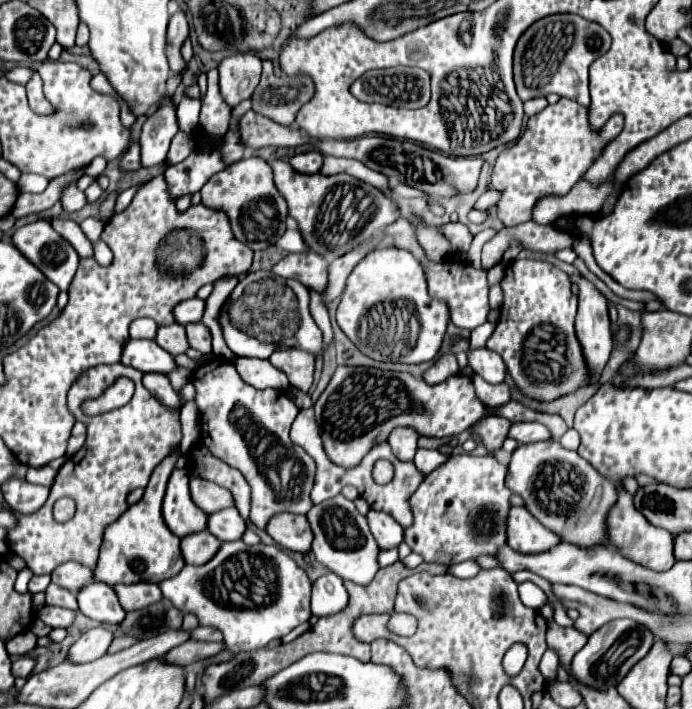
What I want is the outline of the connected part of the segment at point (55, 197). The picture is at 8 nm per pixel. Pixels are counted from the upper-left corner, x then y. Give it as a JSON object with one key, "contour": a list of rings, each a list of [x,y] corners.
{"contour":[[[74,170],[72,174],[64,174],[60,178],[50,180],[48,188],[40,194],[20,194],[18,200],[16,200],[16,206],[12,210],[12,216],[22,218],[22,216],[28,216],[28,214],[38,214],[38,212],[44,212],[44,210],[52,208],[60,200],[62,188],[70,180],[78,180],[82,174],[84,174],[84,170]]]}

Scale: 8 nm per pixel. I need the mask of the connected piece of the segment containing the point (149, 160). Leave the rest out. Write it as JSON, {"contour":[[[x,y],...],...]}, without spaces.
{"contour":[[[170,100],[160,102],[160,108],[148,116],[140,134],[140,166],[150,168],[166,160],[172,138],[178,132],[176,110]]]}

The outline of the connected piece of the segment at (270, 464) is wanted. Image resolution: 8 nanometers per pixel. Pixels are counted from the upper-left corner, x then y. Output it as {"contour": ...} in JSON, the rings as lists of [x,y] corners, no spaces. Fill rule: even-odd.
{"contour":[[[212,358],[192,372],[196,404],[202,420],[202,444],[228,466],[240,470],[252,490],[250,520],[264,530],[264,522],[278,512],[306,514],[312,508],[310,490],[316,474],[314,460],[296,446],[288,432],[298,414],[292,400],[280,390],[256,390],[246,384],[236,368]]]}

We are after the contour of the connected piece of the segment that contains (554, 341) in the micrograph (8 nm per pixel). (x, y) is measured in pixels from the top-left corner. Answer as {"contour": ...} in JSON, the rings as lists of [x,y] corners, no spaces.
{"contour":[[[532,258],[512,260],[500,280],[504,304],[494,334],[486,348],[498,352],[512,376],[516,388],[540,402],[552,402],[564,394],[572,394],[590,382],[588,364],[576,338],[576,296],[570,290],[570,278],[550,262]]]}

